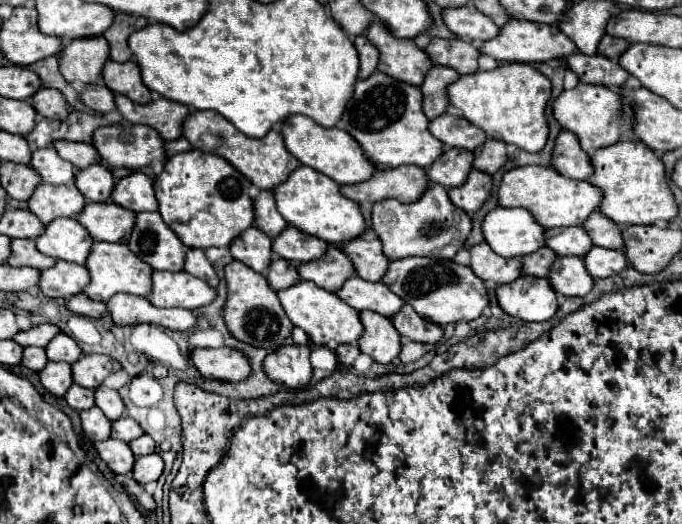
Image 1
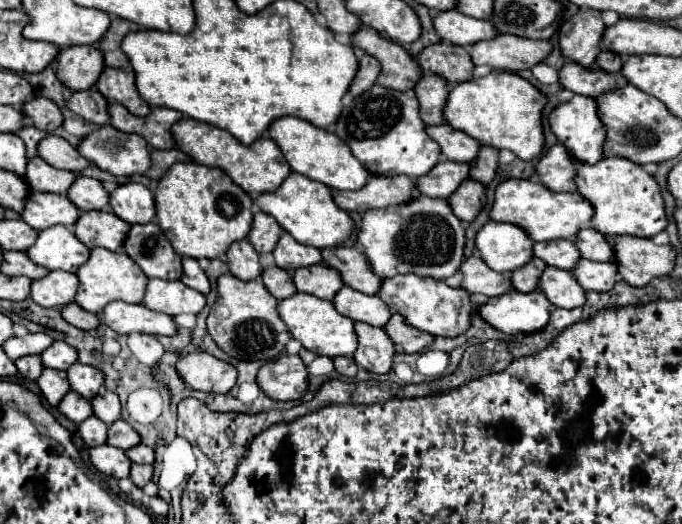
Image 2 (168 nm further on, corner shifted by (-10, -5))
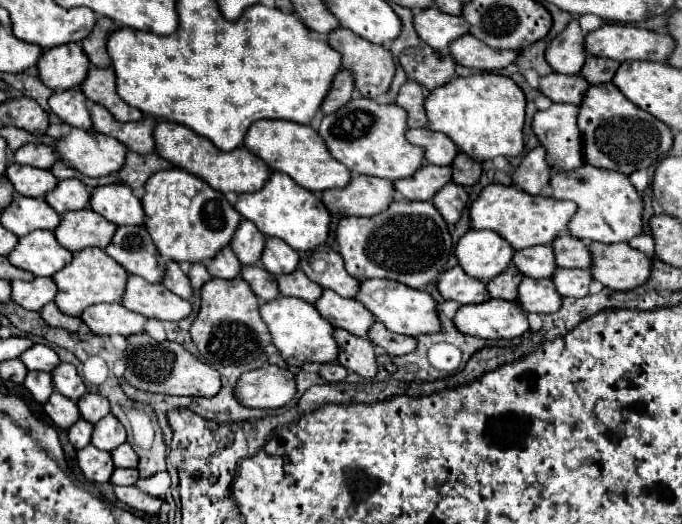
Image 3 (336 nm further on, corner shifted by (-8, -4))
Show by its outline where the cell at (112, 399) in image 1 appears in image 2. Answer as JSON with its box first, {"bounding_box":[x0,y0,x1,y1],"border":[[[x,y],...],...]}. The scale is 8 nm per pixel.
{"bounding_box":[90,389,122,425],"border":[[[100,389],[100,393],[90,401],[92,403],[92,411],[94,415],[104,421],[106,425],[114,423],[116,419],[120,419],[122,407],[120,407],[120,399],[116,393],[108,391],[108,389]]]}

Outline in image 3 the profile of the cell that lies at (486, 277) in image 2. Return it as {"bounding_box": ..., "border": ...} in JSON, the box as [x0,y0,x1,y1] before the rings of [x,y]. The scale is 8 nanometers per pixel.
{"bounding_box":[438,266,488,304],"border":[[[454,266],[440,274],[438,290],[446,300],[454,300],[460,304],[478,304],[488,300],[486,282],[468,278],[468,274],[460,270],[460,266]]]}

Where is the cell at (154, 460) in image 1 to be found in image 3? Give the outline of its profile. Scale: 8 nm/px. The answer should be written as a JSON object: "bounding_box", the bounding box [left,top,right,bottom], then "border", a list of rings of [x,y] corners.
{"bounding_box":[110,468,138,486],"border":[[[116,468],[110,482],[116,486],[134,486],[138,480],[138,470],[136,468]]]}

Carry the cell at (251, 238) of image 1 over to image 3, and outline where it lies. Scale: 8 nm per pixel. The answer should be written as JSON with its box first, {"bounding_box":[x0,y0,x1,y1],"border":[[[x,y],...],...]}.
{"bounding_box":[208,246,242,280],"border":[[[226,246],[218,252],[218,258],[214,256],[214,260],[210,260],[208,264],[208,272],[214,276],[214,278],[224,278],[224,280],[232,280],[240,274],[242,270],[242,264],[240,260],[236,258],[232,246]]]}

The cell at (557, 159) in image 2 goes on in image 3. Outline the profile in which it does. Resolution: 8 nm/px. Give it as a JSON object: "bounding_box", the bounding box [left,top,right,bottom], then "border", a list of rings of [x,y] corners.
{"bounding_box":[512,146,554,196],"border":[[[536,146],[524,156],[522,164],[516,168],[512,178],[514,178],[514,186],[536,196],[542,194],[544,188],[548,188],[548,178],[552,178],[552,174],[554,170],[548,168],[548,162],[544,158],[544,148]]]}

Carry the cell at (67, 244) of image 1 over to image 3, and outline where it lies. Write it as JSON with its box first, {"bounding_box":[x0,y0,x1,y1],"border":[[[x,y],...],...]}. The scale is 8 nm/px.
{"bounding_box":[8,230,74,276],"border":[[[34,230],[32,234],[18,240],[18,246],[8,254],[8,260],[34,276],[54,276],[74,254],[60,246],[52,230]]]}

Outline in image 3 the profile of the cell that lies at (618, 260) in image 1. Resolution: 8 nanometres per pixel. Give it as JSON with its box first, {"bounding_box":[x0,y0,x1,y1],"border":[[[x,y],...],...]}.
{"bounding_box":[552,268,592,298],"border":[[[558,268],[554,272],[552,280],[554,280],[556,290],[562,296],[580,298],[580,296],[588,294],[588,288],[590,288],[590,282],[592,282],[592,272],[590,270],[582,270],[582,268],[576,268],[576,270]]]}

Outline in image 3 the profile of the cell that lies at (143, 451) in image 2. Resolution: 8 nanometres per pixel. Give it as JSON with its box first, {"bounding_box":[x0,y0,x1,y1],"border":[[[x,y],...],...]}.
{"bounding_box":[112,442,138,468],"border":[[[128,442],[118,446],[116,450],[112,450],[112,460],[114,460],[114,466],[120,466],[120,468],[136,468],[138,466],[138,454],[134,452],[134,448]]]}

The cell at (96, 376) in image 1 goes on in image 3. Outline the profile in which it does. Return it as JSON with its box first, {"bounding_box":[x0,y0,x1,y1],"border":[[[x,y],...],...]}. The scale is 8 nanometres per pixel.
{"bounding_box":[52,364,88,400],"border":[[[60,364],[54,370],[52,380],[54,380],[56,392],[60,392],[72,400],[80,400],[88,392],[88,388],[86,388],[84,380],[78,376],[74,364]]]}

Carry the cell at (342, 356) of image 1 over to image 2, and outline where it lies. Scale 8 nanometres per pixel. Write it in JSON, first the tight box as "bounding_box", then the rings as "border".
{"bounding_box":[334,357,358,377],"border":[[[336,357],[334,359],[334,369],[344,377],[354,377],[358,373],[358,365],[350,357]]]}

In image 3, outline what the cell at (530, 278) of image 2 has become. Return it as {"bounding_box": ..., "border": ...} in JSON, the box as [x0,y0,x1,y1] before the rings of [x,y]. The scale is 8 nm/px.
{"bounding_box":[488,266,522,300],"border":[[[508,266],[502,274],[492,278],[488,282],[488,292],[492,298],[502,298],[502,300],[516,300],[518,298],[518,284],[522,282],[520,270],[516,266]]]}

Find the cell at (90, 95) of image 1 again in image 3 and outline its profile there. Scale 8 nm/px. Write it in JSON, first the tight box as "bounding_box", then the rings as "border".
{"bounding_box":[48,88,92,130],"border":[[[80,88],[54,92],[48,100],[48,106],[66,124],[84,128],[84,130],[92,128],[92,118],[88,118],[88,98],[84,98],[84,94],[80,94]]]}

